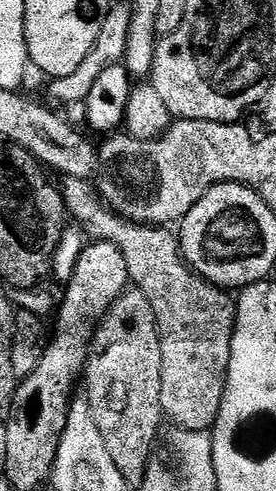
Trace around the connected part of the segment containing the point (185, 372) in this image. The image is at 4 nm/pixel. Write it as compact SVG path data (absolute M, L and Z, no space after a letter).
M62 177L60 181L60 196L63 205L66 206L66 212L71 218L74 217L77 224L80 226L83 234L87 238L95 241L107 241L112 243L112 247L117 247L120 250L120 255L124 255L124 263L128 263L128 275L131 282L136 286L136 289L142 292L148 299L155 311L155 319L158 323L158 335L160 343L160 355L163 356L162 370L160 371L160 403L162 404L162 415L167 422L171 421L171 426L174 429L183 429L184 431L210 431L213 430L218 412L220 411L220 403L222 396L226 390L226 373L230 369L230 348L232 347L232 339L234 338L234 318L236 316L236 301L227 290L219 289L218 286L208 283L198 273L195 273L182 257L182 246L178 244L178 238L171 230L166 227L156 225L135 225L132 221L125 221L123 217L119 217L113 212L105 200L94 191L90 186L91 182L87 179L76 179L75 177Z

